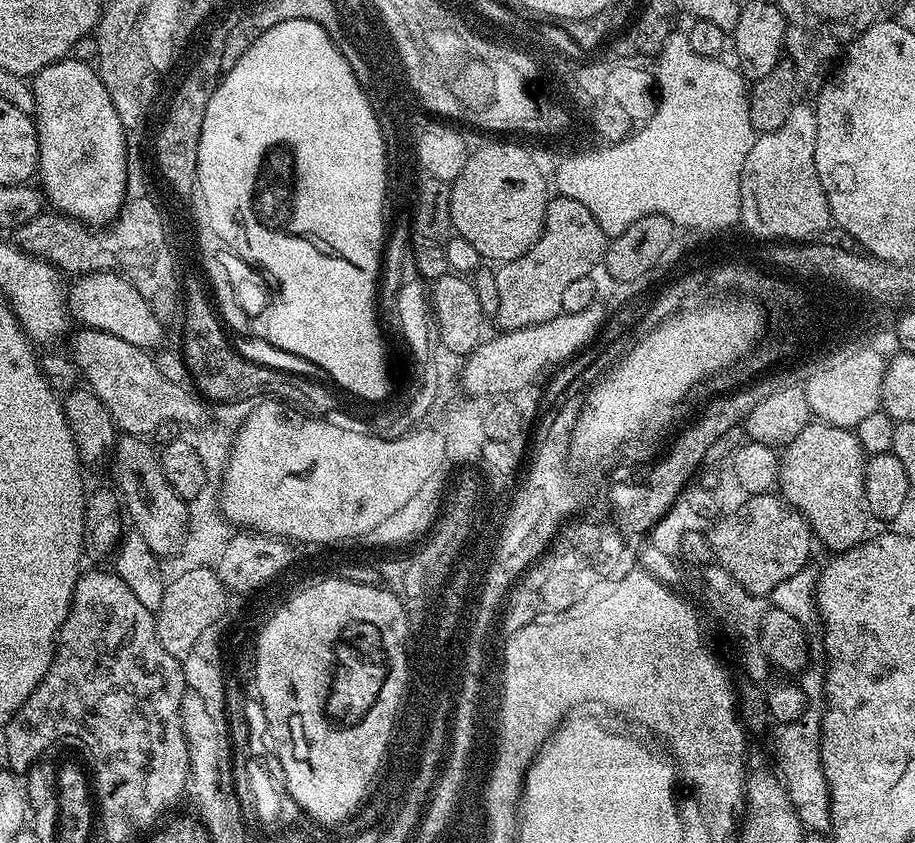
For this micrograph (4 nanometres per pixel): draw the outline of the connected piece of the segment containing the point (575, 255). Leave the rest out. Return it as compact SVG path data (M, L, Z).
M557 195L549 199L544 233L522 254L522 258L501 263L495 269L498 282L498 310L494 317L499 325L503 320L516 322L516 328L525 328L553 320L561 315L562 290L578 278L589 275L592 267L601 263L606 247L604 231L598 226L594 214L574 202L574 198Z

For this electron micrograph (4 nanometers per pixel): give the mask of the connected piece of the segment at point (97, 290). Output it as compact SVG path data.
M115 272L85 273L72 288L69 287L66 302L71 317L83 327L111 333L130 344L147 350L155 350L164 340L163 321L156 315L142 294L133 284Z

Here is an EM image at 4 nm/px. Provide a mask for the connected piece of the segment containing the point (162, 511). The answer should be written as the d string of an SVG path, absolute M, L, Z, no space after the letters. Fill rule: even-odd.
M121 435L114 449L116 455L115 487L124 491L128 499L128 516L132 519L131 527L150 548L157 552L175 551L184 530L184 499L170 486L162 466L157 449L147 444L148 440L139 436Z

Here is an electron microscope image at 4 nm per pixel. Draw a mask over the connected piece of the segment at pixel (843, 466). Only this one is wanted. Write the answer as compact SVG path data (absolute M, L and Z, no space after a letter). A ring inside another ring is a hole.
M809 422L794 438L794 442L783 445L780 456L779 495L784 497L791 508L796 508L808 520L812 535L829 548L829 553L845 552L863 544L869 535L870 517L864 507L864 462L866 453L855 431L839 428L823 422Z

